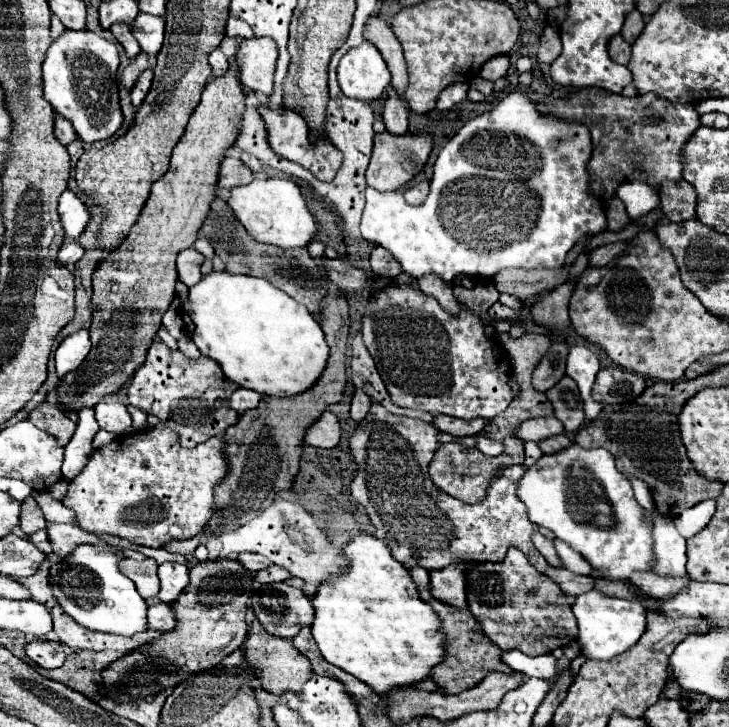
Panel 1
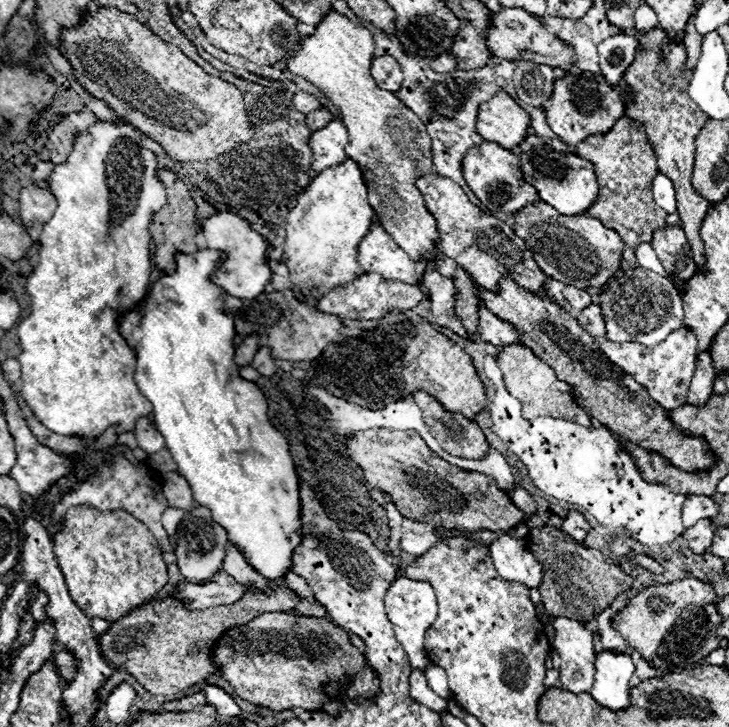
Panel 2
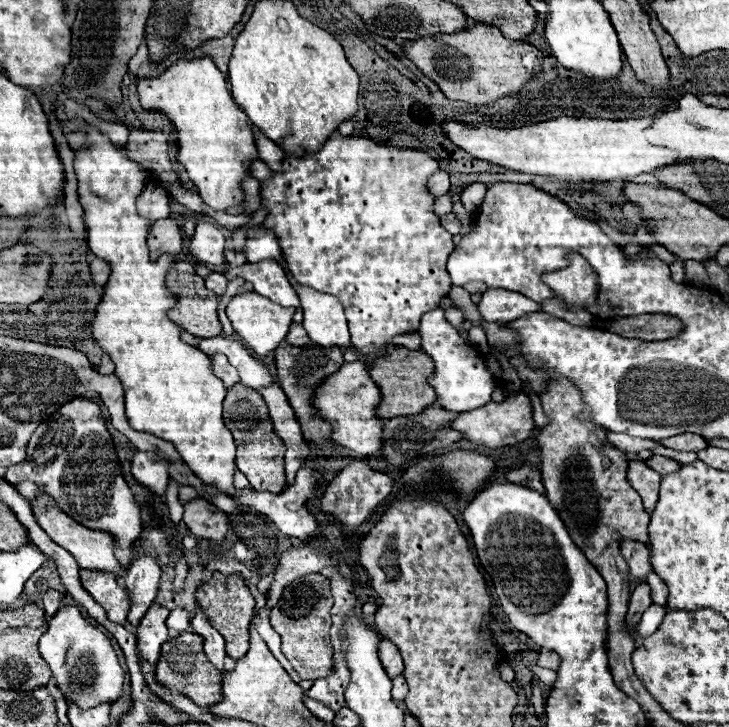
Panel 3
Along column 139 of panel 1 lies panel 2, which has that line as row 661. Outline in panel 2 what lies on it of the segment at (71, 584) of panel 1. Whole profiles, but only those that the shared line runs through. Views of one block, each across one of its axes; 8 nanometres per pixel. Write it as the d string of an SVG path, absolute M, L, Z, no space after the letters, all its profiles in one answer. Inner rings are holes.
M596 652L594 656L594 686L592 698L610 710L622 710L630 706L630 684L634 664L630 654Z

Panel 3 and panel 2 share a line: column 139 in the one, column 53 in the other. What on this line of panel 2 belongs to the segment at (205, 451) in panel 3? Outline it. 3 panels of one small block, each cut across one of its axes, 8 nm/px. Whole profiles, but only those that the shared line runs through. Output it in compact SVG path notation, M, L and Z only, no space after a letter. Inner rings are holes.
M96 122L90 130L80 132L74 138L74 148L68 156L68 160L64 164L56 164L52 174L48 176L46 184L48 190L52 190L58 206L52 214L52 218L44 224L42 234L40 234L40 262L36 264L36 268L32 270L26 290L32 298L32 312L28 318L24 318L20 322L20 342L22 342L22 354L18 355L20 362L20 388L22 394L26 398L26 404L32 408L34 416L40 418L42 424L46 424L46 428L50 428L56 434L84 434L84 436L100 436L108 426L118 424L118 432L128 432L134 430L134 424L140 416L148 416L152 414L152 404L142 396L142 392L138 390L136 382L134 382L134 368L136 368L136 354L130 350L130 346L126 344L126 340L118 334L118 312L126 310L126 308L134 308L142 296L148 292L150 286L150 248L148 248L148 240L150 240L150 224L152 224L152 214L156 210L160 210L166 204L166 188L164 184L158 180L156 172L158 172L158 164L156 164L156 154L148 148L142 146L142 138L144 134L140 130L136 130L134 126L122 122L122 124L110 124L110 122Z

